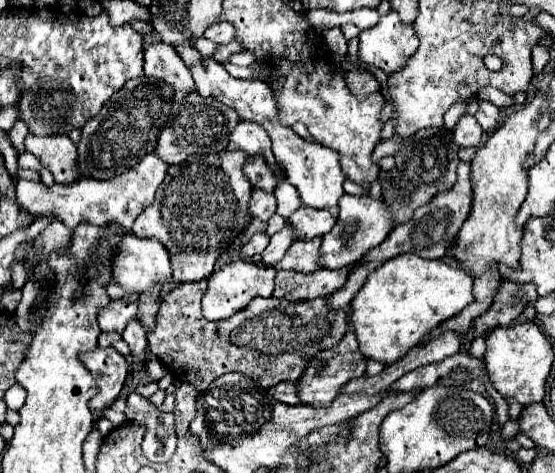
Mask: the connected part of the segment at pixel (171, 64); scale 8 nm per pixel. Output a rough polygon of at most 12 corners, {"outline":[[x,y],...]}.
{"outline":[[165,42],[145,46],[145,74],[195,90],[189,68]]}

